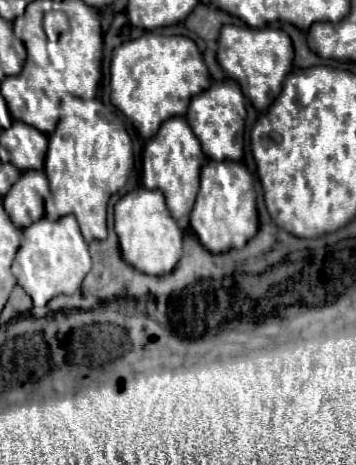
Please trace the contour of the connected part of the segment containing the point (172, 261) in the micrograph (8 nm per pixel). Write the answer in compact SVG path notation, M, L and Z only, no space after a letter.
M135 188L133 192L125 194L115 204L115 230L121 244L121 254L125 262L129 262L133 268L145 274L161 276L177 266L181 258L183 232L179 230L177 222L171 218L165 206L165 198L159 190Z

